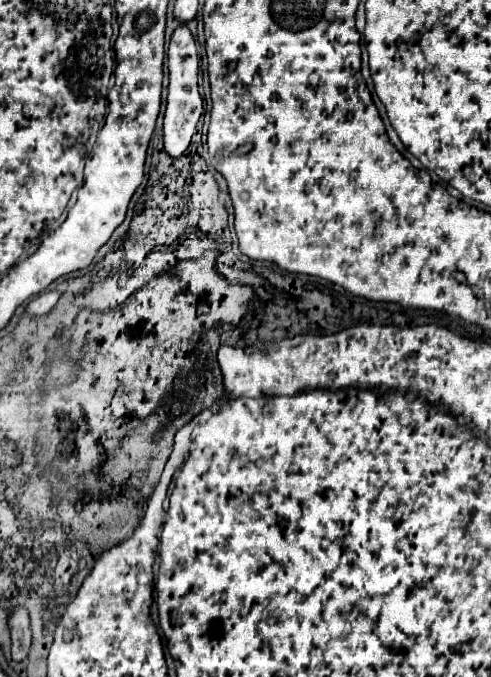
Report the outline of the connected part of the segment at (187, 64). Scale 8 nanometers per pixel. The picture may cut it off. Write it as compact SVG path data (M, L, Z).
M178 26L168 44L168 70L170 70L170 86L168 86L168 106L164 114L164 148L172 158L184 154L190 144L190 138L196 130L198 118L204 110L204 100L198 92L198 52L194 38L186 26Z

